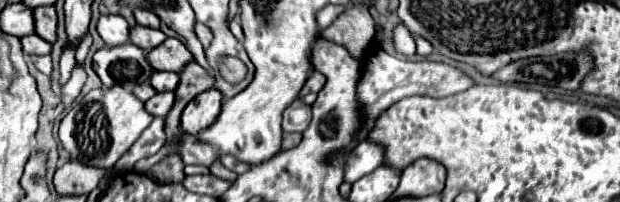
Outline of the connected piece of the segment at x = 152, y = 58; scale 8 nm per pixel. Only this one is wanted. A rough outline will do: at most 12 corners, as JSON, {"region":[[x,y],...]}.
{"region":[[177,38],[147,52],[153,70],[179,72],[191,52]]}

